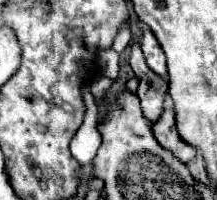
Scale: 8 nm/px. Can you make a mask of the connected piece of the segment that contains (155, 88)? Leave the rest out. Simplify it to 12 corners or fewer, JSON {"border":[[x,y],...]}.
{"border":[[139,44],[129,64],[139,76],[137,96],[151,122],[163,112],[169,86],[145,66]]}

